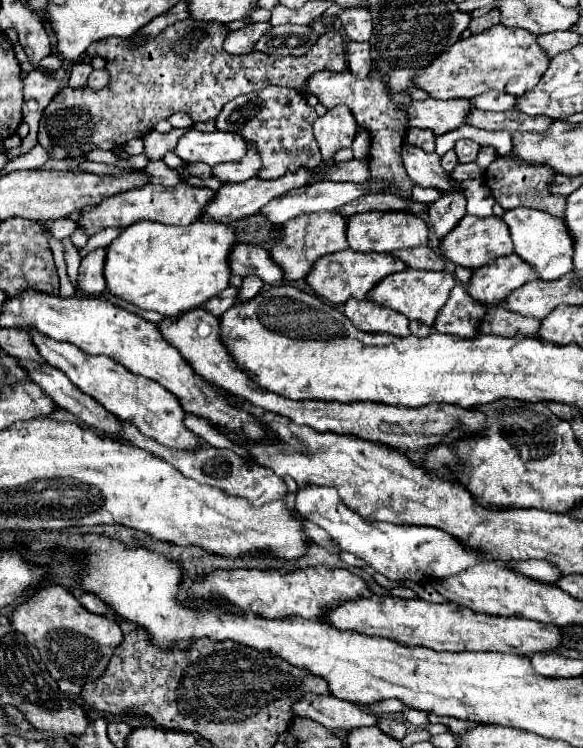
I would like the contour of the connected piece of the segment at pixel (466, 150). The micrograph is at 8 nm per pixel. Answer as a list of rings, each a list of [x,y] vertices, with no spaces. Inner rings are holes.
[[[461,139],[461,141],[455,143],[455,153],[459,157],[459,163],[471,163],[471,161],[475,161],[479,149],[481,149],[481,145],[477,145],[471,139]]]

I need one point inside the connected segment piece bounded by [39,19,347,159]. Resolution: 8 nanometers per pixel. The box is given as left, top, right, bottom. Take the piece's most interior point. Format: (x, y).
(185, 69)

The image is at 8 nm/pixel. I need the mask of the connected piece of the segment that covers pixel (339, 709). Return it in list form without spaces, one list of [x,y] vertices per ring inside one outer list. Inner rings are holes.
[[[305,693],[305,697],[299,697],[299,701],[291,707],[293,719],[307,717],[317,723],[321,723],[327,729],[333,731],[351,731],[355,727],[369,727],[377,725],[377,717],[371,713],[365,713],[359,705],[335,699],[331,695],[317,695],[317,693]]]

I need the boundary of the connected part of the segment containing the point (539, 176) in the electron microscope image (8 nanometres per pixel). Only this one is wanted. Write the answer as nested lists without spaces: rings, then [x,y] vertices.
[[[497,157],[497,161],[487,167],[485,181],[493,193],[495,203],[499,203],[505,211],[515,207],[531,207],[537,211],[545,211],[553,217],[561,217],[565,213],[565,197],[549,193],[553,175],[553,169],[547,169],[545,165],[523,165],[513,157]]]

